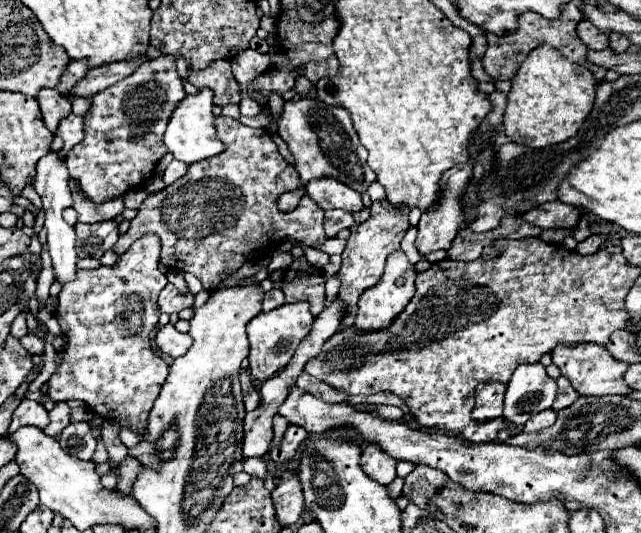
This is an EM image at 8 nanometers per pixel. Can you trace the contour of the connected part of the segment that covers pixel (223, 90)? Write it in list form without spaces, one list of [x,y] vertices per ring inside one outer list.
[[[214,60],[208,68],[200,72],[190,72],[188,82],[196,88],[210,88],[214,92],[214,104],[238,104],[240,102],[240,88],[236,78],[230,72],[228,60]]]

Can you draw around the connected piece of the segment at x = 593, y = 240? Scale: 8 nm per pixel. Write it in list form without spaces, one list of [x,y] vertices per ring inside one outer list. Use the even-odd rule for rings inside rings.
[[[593,234],[588,236],[586,240],[578,242],[578,246],[576,246],[576,252],[578,252],[578,254],[594,254],[594,252],[597,252],[600,249],[600,245],[602,245],[605,240],[605,235]]]

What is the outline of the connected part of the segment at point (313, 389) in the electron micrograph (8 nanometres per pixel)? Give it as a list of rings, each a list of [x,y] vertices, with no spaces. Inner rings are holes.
[[[302,372],[298,378],[296,378],[296,386],[300,388],[300,390],[304,390],[304,392],[308,392],[308,394],[312,394],[312,396],[316,396],[316,398],[320,398],[320,400],[324,400],[324,402],[330,402],[330,404],[336,404],[336,402],[346,402],[346,394],[340,394],[340,392],[336,392],[334,388],[330,388],[328,384],[324,384],[322,380],[316,380],[316,378],[312,378],[310,374],[306,374],[306,372]]]

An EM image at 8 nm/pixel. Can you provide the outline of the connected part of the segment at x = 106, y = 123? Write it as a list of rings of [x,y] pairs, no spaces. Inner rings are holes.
[[[174,56],[146,60],[122,82],[94,94],[92,108],[84,116],[84,140],[66,156],[70,178],[80,182],[88,200],[104,202],[118,198],[152,178],[154,164],[168,152],[162,142],[168,116],[184,96]]]

